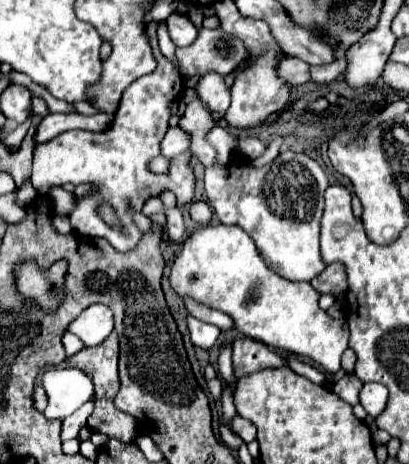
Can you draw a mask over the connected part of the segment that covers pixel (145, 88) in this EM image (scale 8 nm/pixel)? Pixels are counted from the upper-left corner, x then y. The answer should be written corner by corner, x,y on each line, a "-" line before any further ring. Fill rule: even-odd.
157,22
147,24
147,34
149,42
153,48
153,54
157,58
157,70
149,76
137,78
131,86
125,88
121,104
115,112
113,124
109,126
107,132
91,132
87,130
74,129
59,134
47,144
41,144
33,152
33,165
31,183
40,194
47,194
53,185
65,183
83,184
91,182
99,186
99,192
93,196
81,198
81,204
77,206
75,214
69,216
71,226
83,234
83,236
103,236
111,242
111,246
119,252
131,250
139,238
141,230
131,222
127,214
127,202
133,204
135,210
141,210
141,206
151,198
159,196
165,190
175,192
177,204
187,204
193,202
193,188
195,188
195,178
193,170
189,166
189,152
177,156
171,160
171,172
167,176
159,176
149,172
149,162
159,156
159,142
165,136
167,122
169,122
169,108
179,98
183,80
181,74
171,66
171,62
161,54
159,44
157,44
-
109,204
115,214
119,216
121,228
115,230
109,226
97,212
99,206

